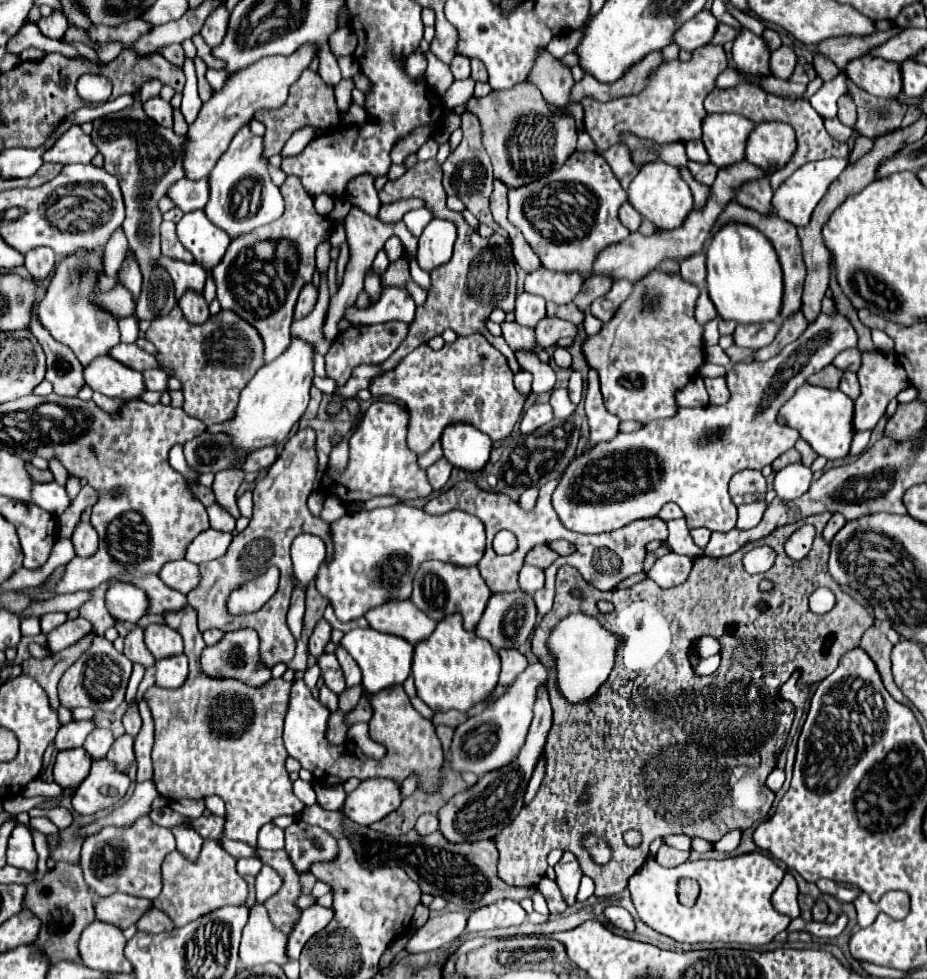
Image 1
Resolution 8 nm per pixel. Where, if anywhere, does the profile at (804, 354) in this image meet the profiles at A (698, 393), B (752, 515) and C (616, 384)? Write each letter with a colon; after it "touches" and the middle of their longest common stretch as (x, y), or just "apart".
A: touches (694, 406)
B: touches (737, 515)
C: touches (663, 418)

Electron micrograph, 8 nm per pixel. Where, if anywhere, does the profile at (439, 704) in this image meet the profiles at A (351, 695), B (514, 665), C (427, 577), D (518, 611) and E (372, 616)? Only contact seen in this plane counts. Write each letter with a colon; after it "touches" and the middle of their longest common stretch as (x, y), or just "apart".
A: apart
B: touches (500, 664)
C: touches (462, 620)
D: touches (486, 640)
E: touches (428, 637)

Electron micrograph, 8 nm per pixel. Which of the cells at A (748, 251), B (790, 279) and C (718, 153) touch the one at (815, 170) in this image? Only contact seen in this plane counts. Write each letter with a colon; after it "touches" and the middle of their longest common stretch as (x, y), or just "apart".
A: apart
B: touches (784, 219)
C: apart

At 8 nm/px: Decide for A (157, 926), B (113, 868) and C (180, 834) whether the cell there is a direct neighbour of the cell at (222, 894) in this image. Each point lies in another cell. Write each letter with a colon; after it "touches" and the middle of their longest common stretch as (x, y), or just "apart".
A: touches (165, 913)
B: touches (161, 874)
C: touches (186, 855)

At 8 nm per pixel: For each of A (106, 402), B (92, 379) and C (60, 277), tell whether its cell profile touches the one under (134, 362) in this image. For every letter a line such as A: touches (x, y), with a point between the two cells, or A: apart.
A: apart
B: touches (123, 364)
C: touches (111, 346)

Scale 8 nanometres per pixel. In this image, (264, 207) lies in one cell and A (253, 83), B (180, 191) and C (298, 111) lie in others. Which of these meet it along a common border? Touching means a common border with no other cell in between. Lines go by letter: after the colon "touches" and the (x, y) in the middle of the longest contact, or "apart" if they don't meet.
A: touches (226, 149)
B: touches (208, 193)
C: touches (264, 147)

